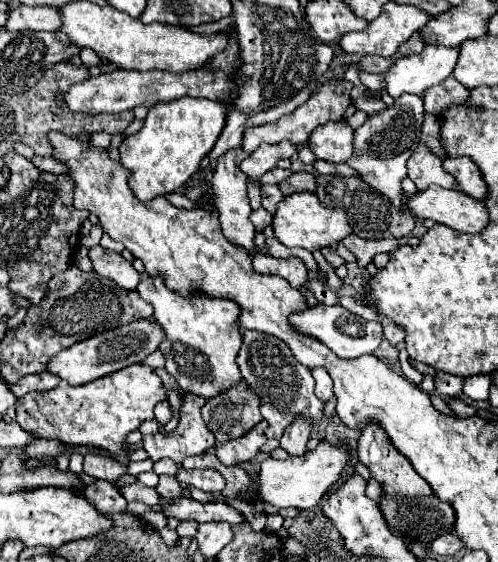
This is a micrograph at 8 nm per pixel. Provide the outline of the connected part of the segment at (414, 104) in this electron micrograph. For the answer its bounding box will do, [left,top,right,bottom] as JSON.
[347,93,423,209]

